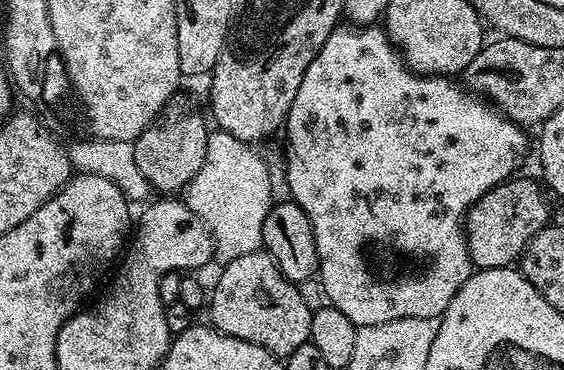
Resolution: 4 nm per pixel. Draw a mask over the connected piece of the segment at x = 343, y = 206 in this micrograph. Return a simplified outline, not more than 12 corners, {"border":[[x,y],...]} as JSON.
{"border":[[382,25],[336,26],[287,130],[326,301],[439,318],[473,273],[451,194],[339,170],[471,170],[528,131]]}

